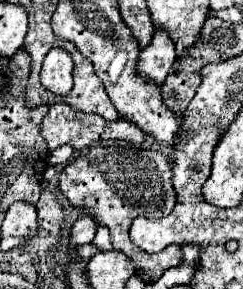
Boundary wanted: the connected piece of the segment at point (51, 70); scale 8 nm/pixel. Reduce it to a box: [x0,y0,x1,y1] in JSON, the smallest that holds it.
[41,48,73,94]

